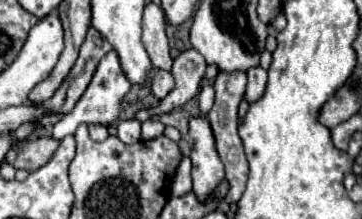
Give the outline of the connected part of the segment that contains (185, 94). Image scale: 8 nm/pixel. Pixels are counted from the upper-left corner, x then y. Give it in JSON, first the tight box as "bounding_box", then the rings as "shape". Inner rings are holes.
{"bounding_box":[135,49,205,123],"shape":[[[189,49],[185,53],[181,53],[175,61],[173,61],[173,77],[175,77],[175,89],[159,99],[157,105],[153,107],[143,107],[135,113],[135,119],[139,123],[147,121],[147,119],[153,119],[157,115],[163,115],[163,113],[169,113],[177,107],[183,107],[189,99],[193,99],[197,93],[199,93],[199,83],[203,79],[203,73],[205,73],[205,61],[203,57],[195,51],[195,49]]]}

